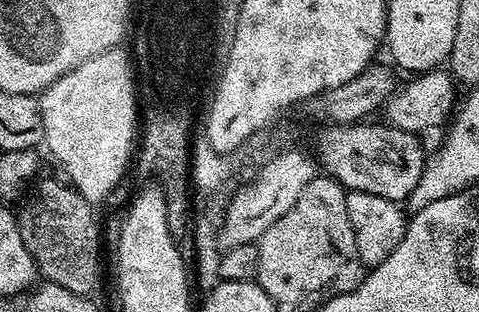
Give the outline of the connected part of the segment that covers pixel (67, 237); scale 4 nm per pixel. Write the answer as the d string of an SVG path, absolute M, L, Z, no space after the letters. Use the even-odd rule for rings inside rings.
M55 180L37 181L31 191L28 203L18 210L18 221L22 240L36 261L36 269L44 274L49 283L66 288L72 294L91 295L96 286L96 277L100 274L100 230L96 227L96 214L93 203L87 202L76 190L75 186L58 184Z

